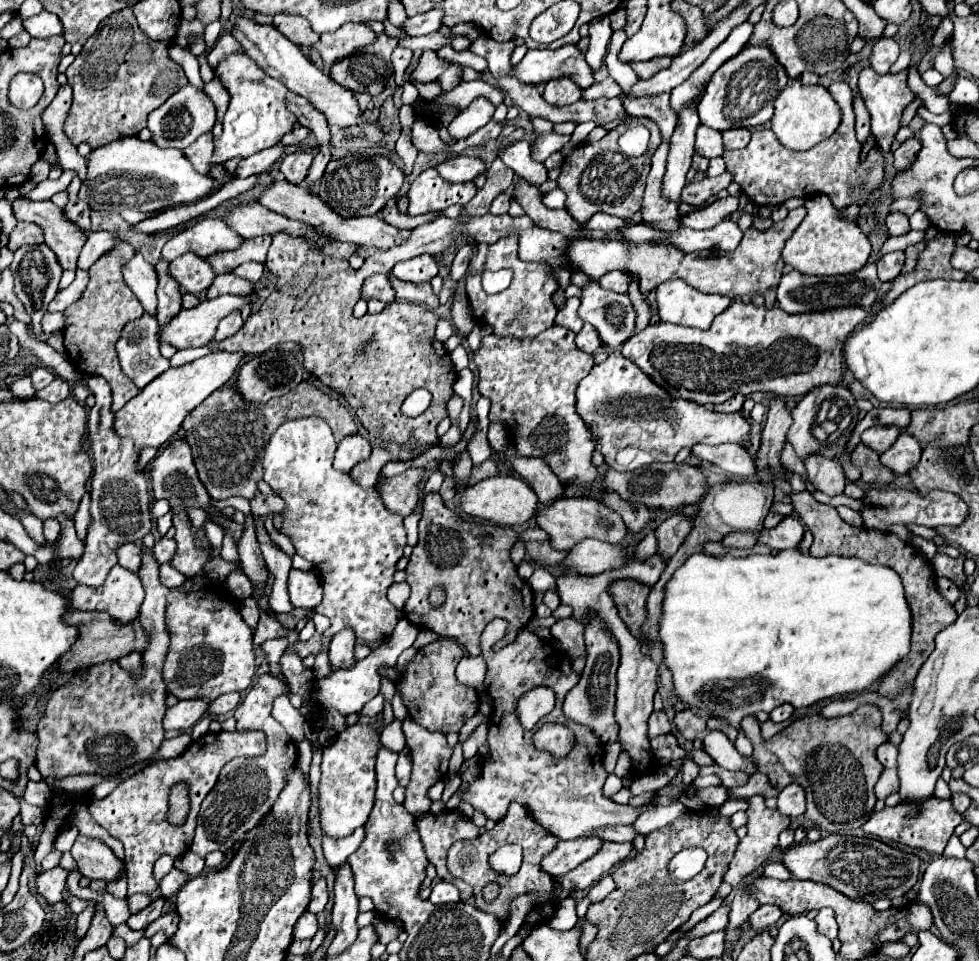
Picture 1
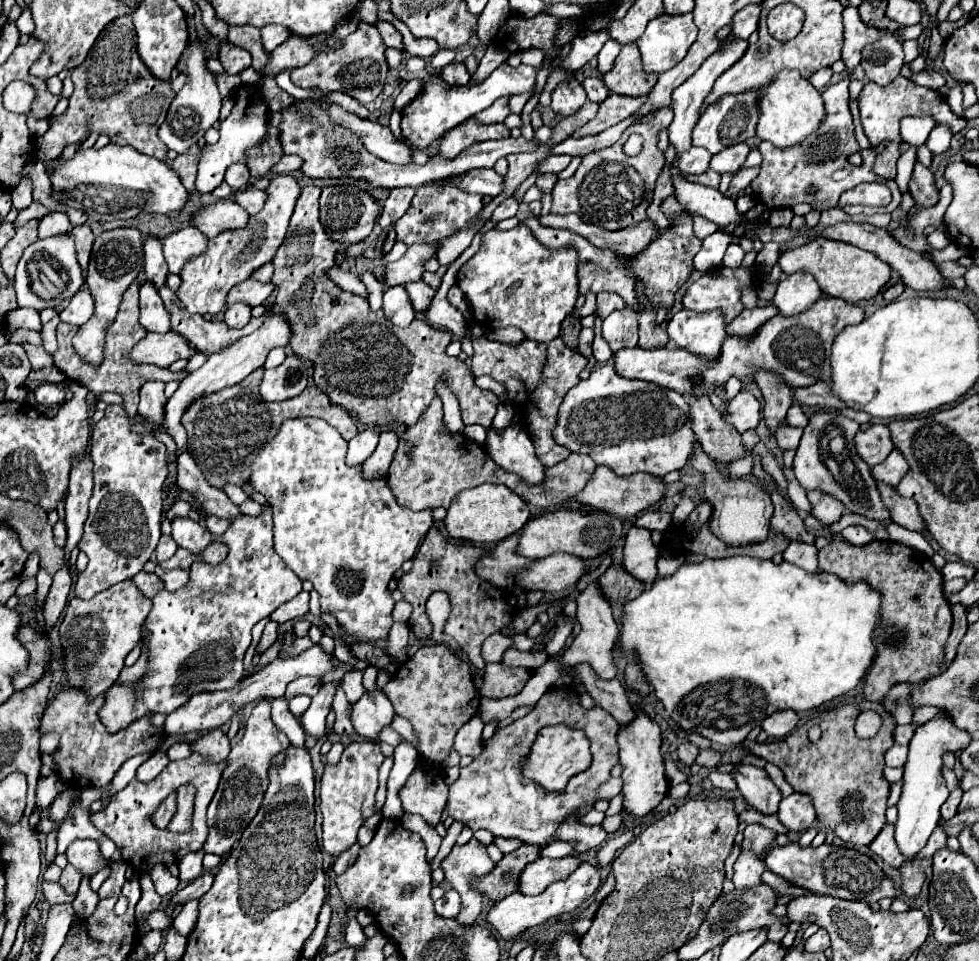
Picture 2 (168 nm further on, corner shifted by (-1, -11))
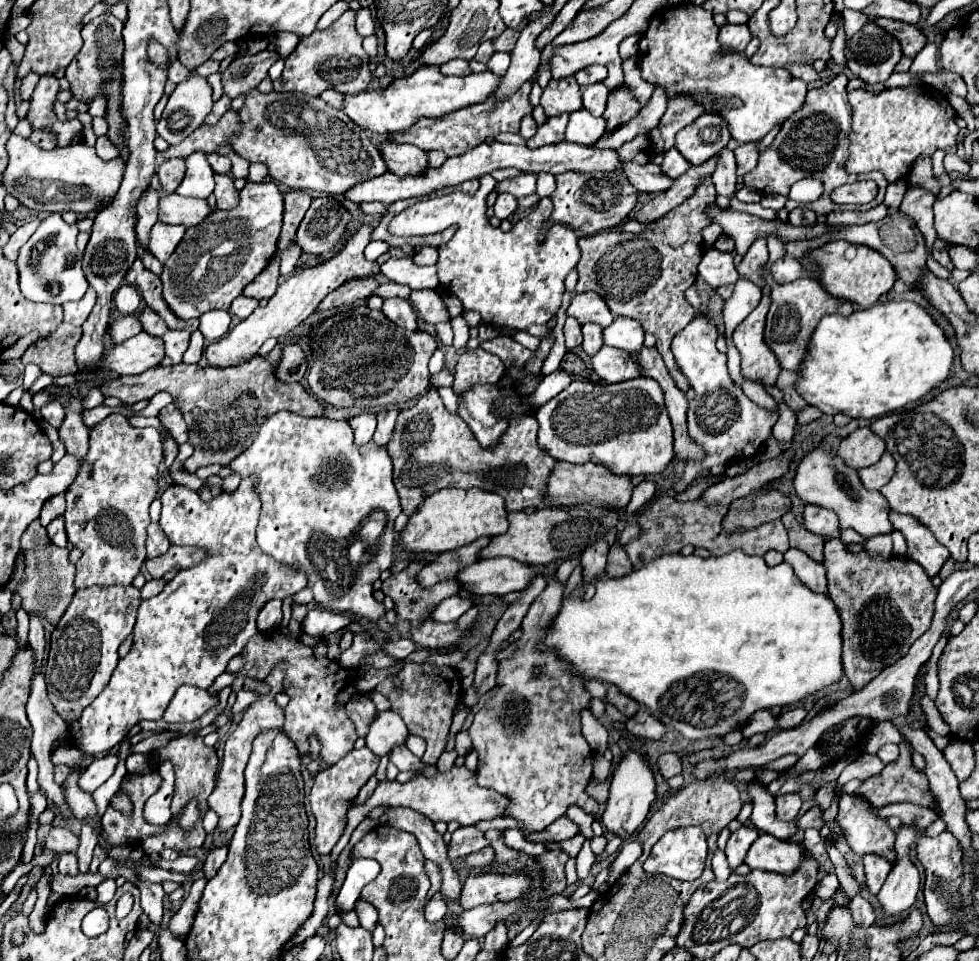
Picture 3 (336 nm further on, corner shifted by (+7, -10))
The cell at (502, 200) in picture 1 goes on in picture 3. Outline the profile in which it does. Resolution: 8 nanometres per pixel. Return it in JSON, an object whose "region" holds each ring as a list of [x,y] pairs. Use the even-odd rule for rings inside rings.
{"region":[[[501,193],[497,197],[497,203],[495,203],[495,217],[499,217],[501,221],[507,219],[513,211],[517,209],[517,199],[509,193]]]}

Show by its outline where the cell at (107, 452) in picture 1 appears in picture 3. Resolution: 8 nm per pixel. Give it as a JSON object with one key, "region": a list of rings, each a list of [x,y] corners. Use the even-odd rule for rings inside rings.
{"region":[[[111,413],[101,423],[91,429],[89,439],[89,453],[87,461],[81,467],[81,473],[71,483],[67,497],[67,511],[65,511],[65,527],[67,539],[73,547],[81,549],[83,555],[77,561],[77,575],[75,587],[93,587],[93,585],[129,585],[133,577],[141,571],[145,561],[145,539],[147,539],[147,525],[149,519],[149,505],[157,497],[157,479],[159,479],[159,463],[163,459],[161,449],[161,435],[157,429],[147,427],[139,429],[129,425],[129,419],[121,413]]]}

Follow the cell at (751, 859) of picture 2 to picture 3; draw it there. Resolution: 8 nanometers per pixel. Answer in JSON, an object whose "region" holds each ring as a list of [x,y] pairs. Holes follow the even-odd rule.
{"region":[[[739,827],[735,833],[731,833],[729,841],[727,841],[727,861],[729,861],[729,869],[737,869],[739,865],[745,863],[745,855],[749,851],[749,847],[753,845],[753,841],[759,837],[755,827]]]}

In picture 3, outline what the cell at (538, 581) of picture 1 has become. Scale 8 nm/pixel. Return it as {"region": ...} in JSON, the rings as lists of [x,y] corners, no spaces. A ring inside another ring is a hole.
{"region":[[[596,679],[586,680],[584,685],[594,698],[603,699],[607,694],[607,687]]]}

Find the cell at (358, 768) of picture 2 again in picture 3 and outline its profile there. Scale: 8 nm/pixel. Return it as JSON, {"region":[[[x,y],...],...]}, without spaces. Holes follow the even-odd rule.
{"region":[[[363,747],[361,751],[353,749],[349,755],[339,759],[335,765],[317,773],[313,789],[309,793],[309,803],[311,803],[311,811],[315,815],[315,821],[317,821],[315,845],[317,845],[319,855],[329,855],[331,849],[335,847],[335,843],[339,841],[339,837],[343,835],[351,801],[359,793],[359,789],[369,781],[369,777],[373,777],[377,765],[379,765],[379,757],[373,755],[367,747]]]}

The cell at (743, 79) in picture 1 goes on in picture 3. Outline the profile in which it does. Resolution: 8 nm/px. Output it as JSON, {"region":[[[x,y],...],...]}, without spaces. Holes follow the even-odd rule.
{"region":[[[703,113],[691,125],[681,129],[675,139],[675,147],[691,165],[701,165],[717,155],[731,141],[725,119],[713,113]]]}

